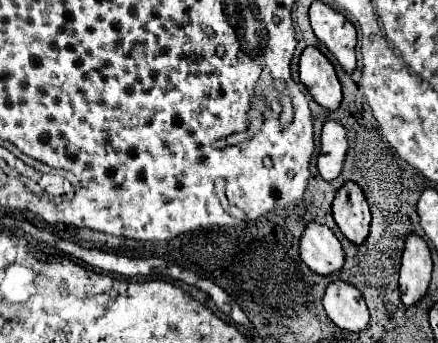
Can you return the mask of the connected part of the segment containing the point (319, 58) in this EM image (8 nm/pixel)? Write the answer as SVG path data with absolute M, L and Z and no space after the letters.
M317 47L303 49L299 57L299 75L301 83L321 107L329 111L335 111L339 107L343 97L341 85L337 81L333 65Z

